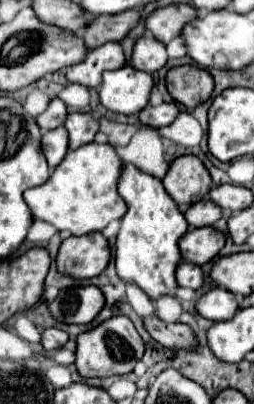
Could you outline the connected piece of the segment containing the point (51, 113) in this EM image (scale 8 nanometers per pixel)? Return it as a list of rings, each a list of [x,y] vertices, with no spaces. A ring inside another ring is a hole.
[[[56,97],[56,99],[50,101],[48,109],[46,109],[42,115],[36,117],[36,123],[38,123],[38,127],[40,127],[42,131],[50,131],[50,129],[56,129],[56,127],[64,125],[66,115],[68,115],[66,105]]]

